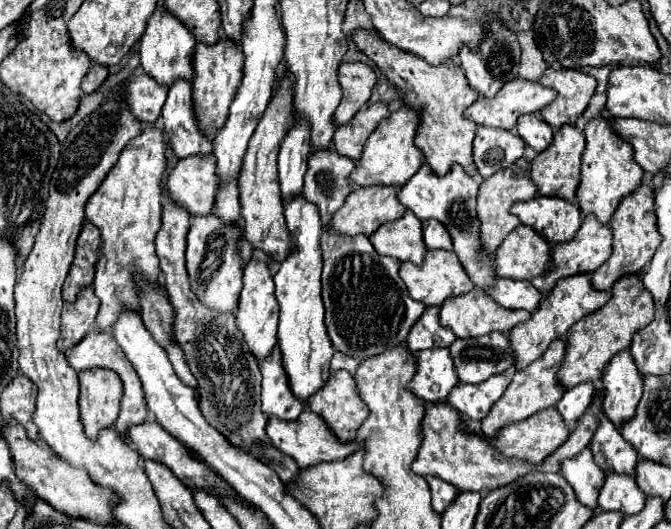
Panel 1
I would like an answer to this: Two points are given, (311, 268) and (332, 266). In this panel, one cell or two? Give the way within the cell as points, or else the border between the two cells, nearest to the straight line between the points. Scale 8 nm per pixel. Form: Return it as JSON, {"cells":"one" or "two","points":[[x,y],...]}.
{"cells":"two","points":[[324,227],[320,241],[323,257],[322,299],[325,307],[325,326],[327,327],[332,346]]}

